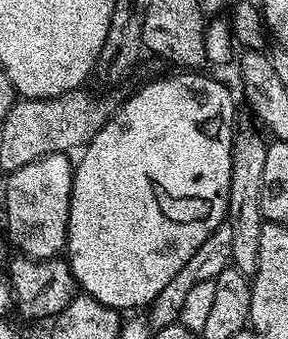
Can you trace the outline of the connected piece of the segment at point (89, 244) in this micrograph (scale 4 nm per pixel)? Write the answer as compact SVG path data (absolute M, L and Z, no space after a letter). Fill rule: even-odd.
M172 73L169 79L156 79L145 87L140 87L120 108L109 114L107 123L98 129L96 136L83 148L84 155L75 164L73 191L69 207L68 240L66 262L72 269L79 290L85 295L102 301L102 305L125 309L124 307L147 308L170 285L174 273L194 257L194 249L210 237L225 222L228 214L228 194L230 193L230 169L232 168L232 136L236 119L236 103L232 95L216 79L207 79L204 73Z

